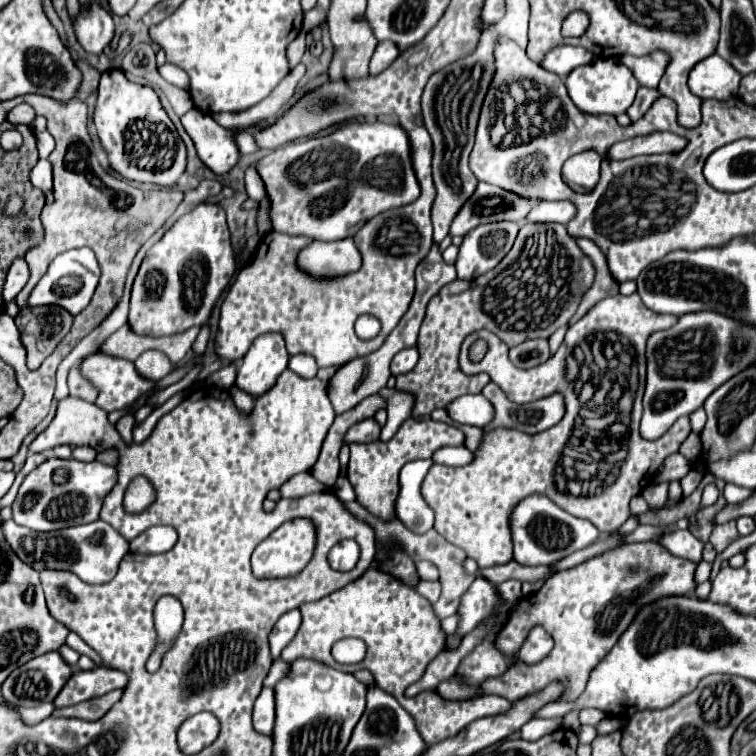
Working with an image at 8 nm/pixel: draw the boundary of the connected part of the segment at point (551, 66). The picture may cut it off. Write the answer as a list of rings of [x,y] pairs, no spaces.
[[[562,44],[562,46],[556,46],[550,52],[546,52],[546,56],[542,60],[542,68],[566,78],[574,68],[578,68],[582,64],[590,64],[594,60],[596,60],[596,56],[592,52],[586,52],[586,48]]]

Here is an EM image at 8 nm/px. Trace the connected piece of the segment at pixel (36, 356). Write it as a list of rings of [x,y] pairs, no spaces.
[[[58,306],[22,308],[14,318],[24,348],[28,350],[28,368],[36,370],[60,344],[72,326],[72,316]]]

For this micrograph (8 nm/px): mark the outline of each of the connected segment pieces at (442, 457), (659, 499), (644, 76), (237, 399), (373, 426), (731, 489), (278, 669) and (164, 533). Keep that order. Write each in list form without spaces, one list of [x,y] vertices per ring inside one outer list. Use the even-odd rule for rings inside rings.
[[[444,446],[434,452],[432,460],[434,464],[444,464],[444,466],[466,466],[472,460],[472,452],[462,446]]]
[[[660,482],[660,484],[654,484],[654,486],[648,486],[642,496],[650,502],[650,506],[654,508],[660,508],[666,500],[668,500],[668,484],[666,482]]]
[[[654,50],[642,58],[632,58],[632,72],[642,86],[656,88],[666,72],[670,56],[662,50]]]
[[[230,388],[230,394],[234,398],[234,404],[236,404],[238,412],[242,412],[242,416],[248,416],[254,410],[252,396],[246,396],[246,392],[238,392],[236,388]]]
[[[362,420],[358,424],[354,424],[346,434],[344,434],[344,444],[352,444],[352,442],[374,442],[380,436],[380,428],[376,420]]]
[[[726,484],[726,488],[724,488],[724,498],[726,498],[726,502],[728,502],[728,504],[744,502],[744,500],[748,500],[753,493],[753,490],[740,488],[740,486],[734,486],[734,484]]]
[[[276,658],[270,666],[270,672],[268,672],[266,680],[264,680],[264,686],[274,686],[278,680],[282,680],[288,674],[288,668],[290,668],[288,662],[284,662],[282,658]]]
[[[152,526],[132,540],[132,552],[140,554],[162,554],[174,548],[176,530],[170,526]]]

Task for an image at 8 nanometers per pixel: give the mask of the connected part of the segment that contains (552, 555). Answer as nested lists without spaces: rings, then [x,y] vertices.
[[[534,494],[520,500],[510,516],[510,530],[514,542],[514,560],[524,566],[550,566],[556,560],[566,558],[574,550],[586,548],[596,542],[600,532],[588,520],[574,518],[562,508],[558,508],[546,494]]]

